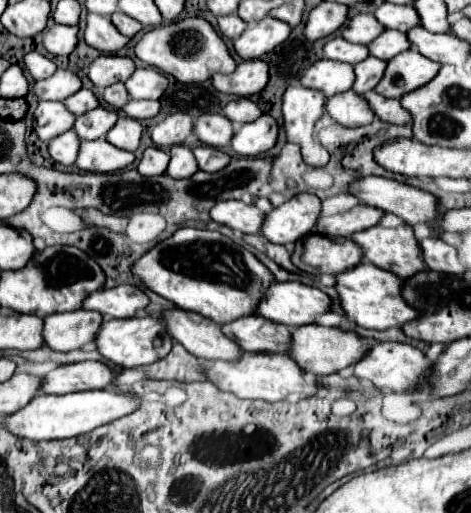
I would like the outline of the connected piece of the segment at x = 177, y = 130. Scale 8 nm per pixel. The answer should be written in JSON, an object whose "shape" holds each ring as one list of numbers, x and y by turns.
{"shape":[[173,113,167,115,163,121,159,121,153,131,151,139,155,147,171,147,177,143,183,143,185,137,193,131,193,121,187,113]]}

